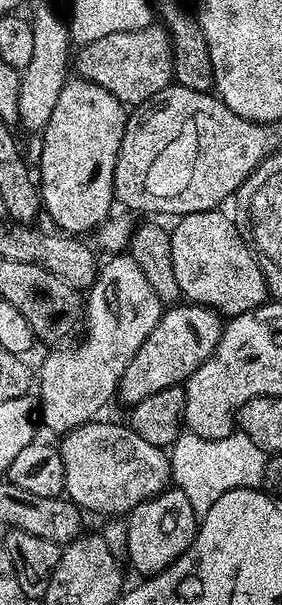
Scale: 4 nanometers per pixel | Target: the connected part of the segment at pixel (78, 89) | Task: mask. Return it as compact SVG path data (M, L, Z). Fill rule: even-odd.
M69 79L62 87L62 95L58 95L58 103L54 103L54 112L50 115L50 123L46 123L42 134L44 146L40 149L40 177L38 173L38 186L40 193L40 203L43 212L48 212L48 217L53 221L55 228L64 235L84 235L80 233L91 234L99 229L100 224L108 218L114 209L114 194L112 192L112 176L114 175L114 167L118 159L118 151L122 143L122 135L124 134L124 122L126 120L126 107L117 97L110 95L110 91L106 91L106 87L98 87L98 83L90 83L89 81L81 81L79 79Z

